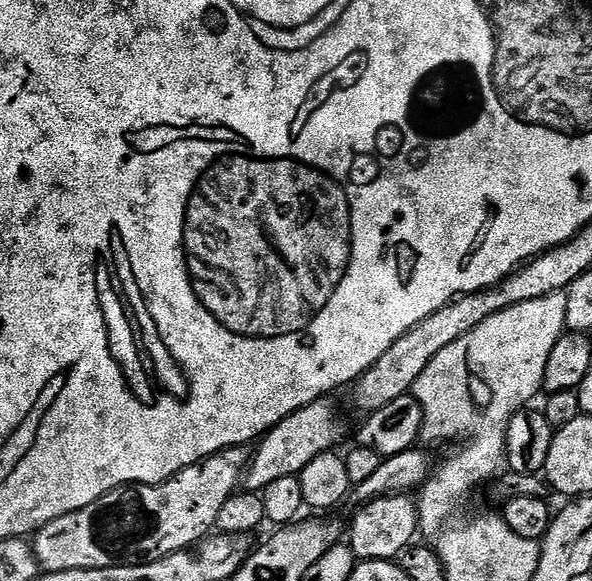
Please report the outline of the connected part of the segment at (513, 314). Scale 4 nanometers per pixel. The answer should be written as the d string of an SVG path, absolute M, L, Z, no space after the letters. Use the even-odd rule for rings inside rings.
M559 291L552 295L544 295L540 299L528 299L484 319L468 335L460 335L456 343L448 343L428 367L416 379L412 396L418 400L422 408L422 436L425 441L458 441L462 433L466 433L466 449L470 453L454 453L442 469L435 468L432 476L417 494L418 519L423 534L434 533L438 529L438 513L450 513L457 501L462 501L482 481L482 456L486 449L499 448L500 423L505 423L516 413L531 404L537 393L543 392L542 380L549 359L549 352L556 347L557 341L567 332L565 315L568 312L569 295Z

